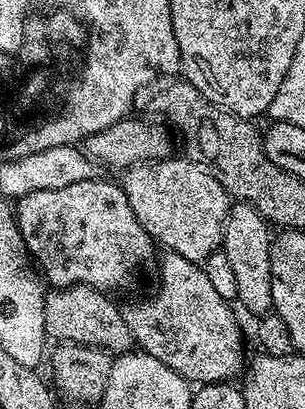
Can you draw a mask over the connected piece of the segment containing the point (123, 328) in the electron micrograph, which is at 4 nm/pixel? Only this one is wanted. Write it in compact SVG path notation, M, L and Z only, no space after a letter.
M67 286L53 288L45 296L45 333L50 339L63 342L81 342L85 346L100 346L102 350L112 352L114 355L124 354L134 345L131 332L125 323L122 307L116 306L110 295L93 290L89 286Z

